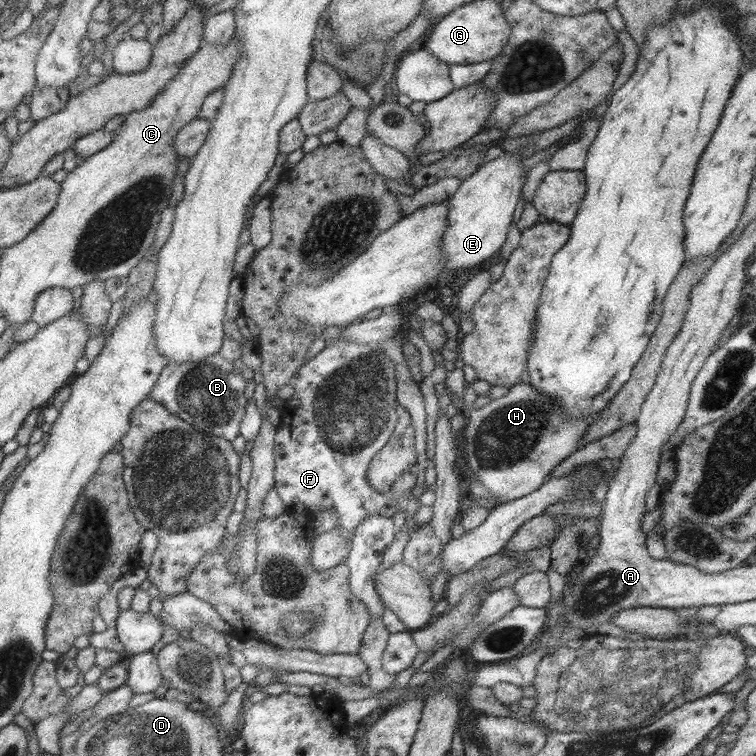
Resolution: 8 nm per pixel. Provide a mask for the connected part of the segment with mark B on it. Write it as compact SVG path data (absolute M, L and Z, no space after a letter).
M217 353L193 362L167 363L151 387L148 398L157 400L163 408L197 430L231 442L239 435L239 423L244 416L245 387L245 380L234 372L232 362Z

